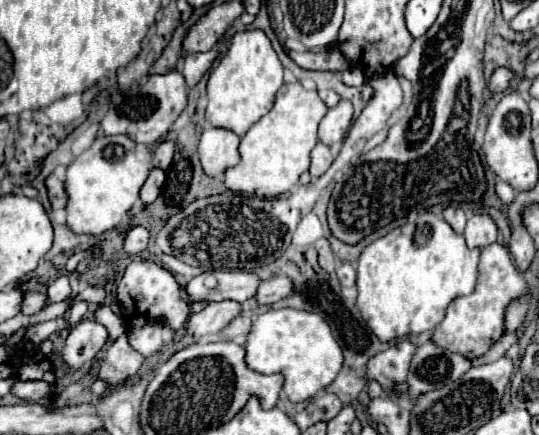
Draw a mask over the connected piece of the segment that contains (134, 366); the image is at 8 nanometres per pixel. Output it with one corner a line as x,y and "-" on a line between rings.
123,334
107,350
105,360
101,362
101,368
99,368
97,376
99,376
99,380
107,382
109,386
117,386
119,382
125,382
129,376
135,376
141,370
143,360
145,360
145,356
135,352
129,346
129,342
127,342
127,338

